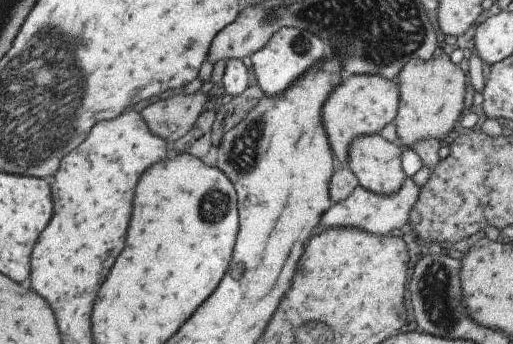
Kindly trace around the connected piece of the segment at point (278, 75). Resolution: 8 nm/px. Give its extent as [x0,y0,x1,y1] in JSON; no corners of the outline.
[250,26,327,96]

